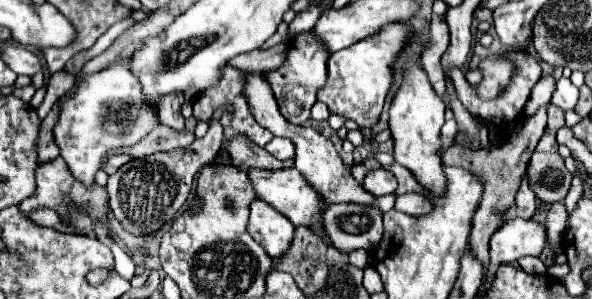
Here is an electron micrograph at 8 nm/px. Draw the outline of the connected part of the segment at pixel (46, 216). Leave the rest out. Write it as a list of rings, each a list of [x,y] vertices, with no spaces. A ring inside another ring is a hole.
[[[37,210],[37,212],[31,212],[29,218],[35,222],[35,224],[41,224],[41,226],[49,226],[49,228],[55,228],[55,230],[61,230],[61,232],[67,232],[69,234],[69,226],[65,226],[59,216],[51,210]]]

